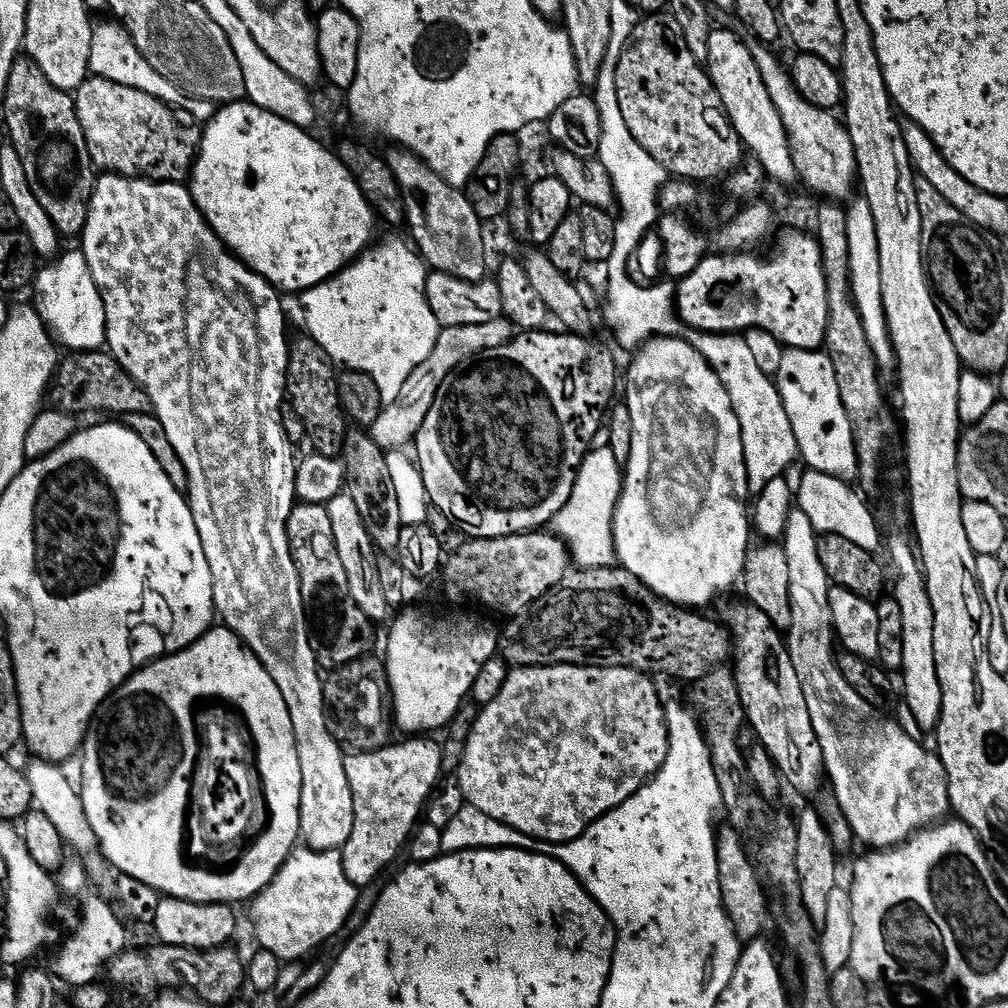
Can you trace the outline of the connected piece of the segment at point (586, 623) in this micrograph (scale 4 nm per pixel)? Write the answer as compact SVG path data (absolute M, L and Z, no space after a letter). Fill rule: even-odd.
M586 568L569 571L564 581L554 586L520 616L513 616L498 636L498 652L512 668L541 668L551 664L577 664L587 668L633 668L636 672L673 676L695 682L706 678L729 659L734 645L730 632L716 620L707 620L696 610L669 604L656 596L625 568Z

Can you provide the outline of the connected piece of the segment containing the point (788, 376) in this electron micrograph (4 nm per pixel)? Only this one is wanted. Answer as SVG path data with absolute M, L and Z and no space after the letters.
M789 348L782 358L782 370L778 370L774 379L782 406L786 406L786 415L790 417L790 426L794 426L794 438L798 438L799 459L805 460L805 465L814 471L855 481L860 475L855 430L842 402L831 355L824 350L807 352Z

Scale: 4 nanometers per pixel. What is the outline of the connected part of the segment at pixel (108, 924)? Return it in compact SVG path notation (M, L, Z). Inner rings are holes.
M92 896L84 904L76 933L65 942L64 949L56 956L55 975L72 984L73 989L97 983L113 957L119 956L128 947L128 932L123 922L116 917L115 910L102 897Z

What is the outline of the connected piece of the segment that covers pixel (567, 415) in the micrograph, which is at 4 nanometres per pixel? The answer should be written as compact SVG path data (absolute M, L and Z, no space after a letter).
M548 331L524 332L508 344L498 346L497 349L488 349L466 362L445 380L442 390L438 390L430 414L426 414L426 422L422 422L422 430L418 430L414 441L414 449L416 448L414 459L424 479L431 507L435 511L446 514L459 525L465 537L489 540L503 536L521 536L523 532L535 532L551 525L558 510L562 510L562 506L570 502L570 494L574 494L574 482L578 478L582 462L597 443L596 435L599 432L601 435L605 427L606 417L614 404L612 391L616 388L616 360L612 357L611 350L588 340L592 338L584 334L561 334L559 331L556 331L557 333Z

